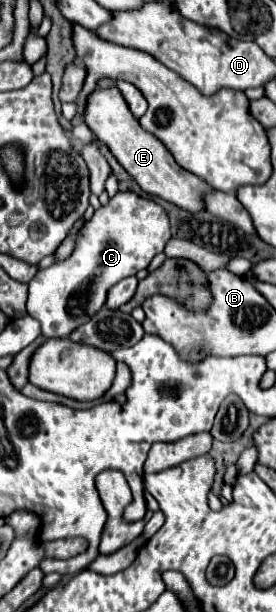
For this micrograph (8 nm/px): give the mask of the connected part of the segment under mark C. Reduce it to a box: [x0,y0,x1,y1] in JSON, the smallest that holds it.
[27,191,169,337]

